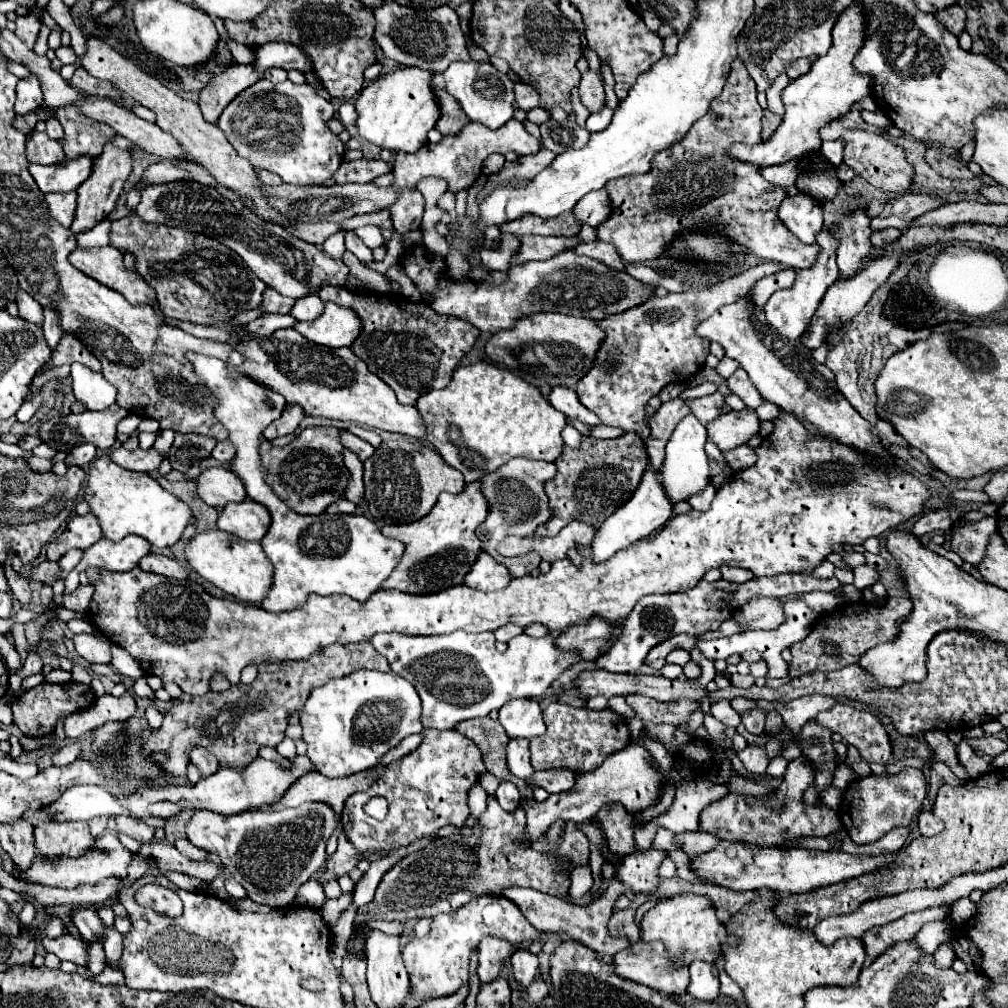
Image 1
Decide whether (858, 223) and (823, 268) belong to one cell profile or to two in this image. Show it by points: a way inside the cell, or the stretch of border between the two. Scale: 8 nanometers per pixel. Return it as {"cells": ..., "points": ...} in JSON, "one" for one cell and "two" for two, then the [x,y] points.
{"cells":"two","points":[[831,229],[835,233],[835,236],[839,239],[838,250],[836,252],[837,266],[839,269],[839,280]]}

